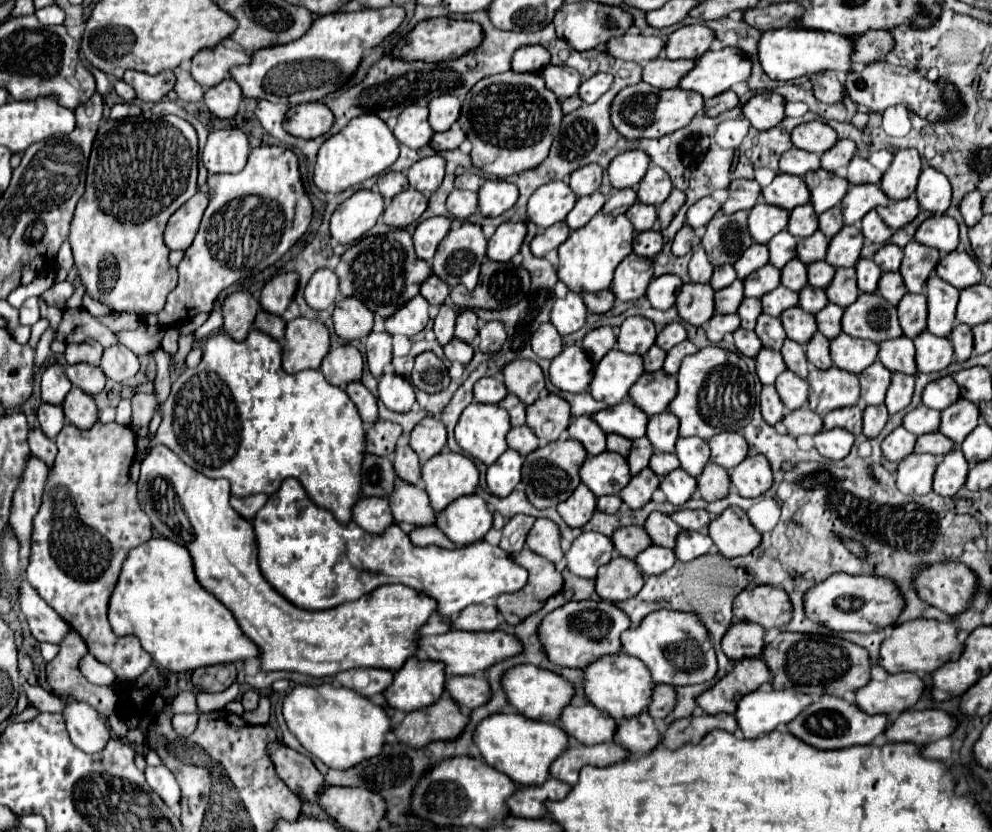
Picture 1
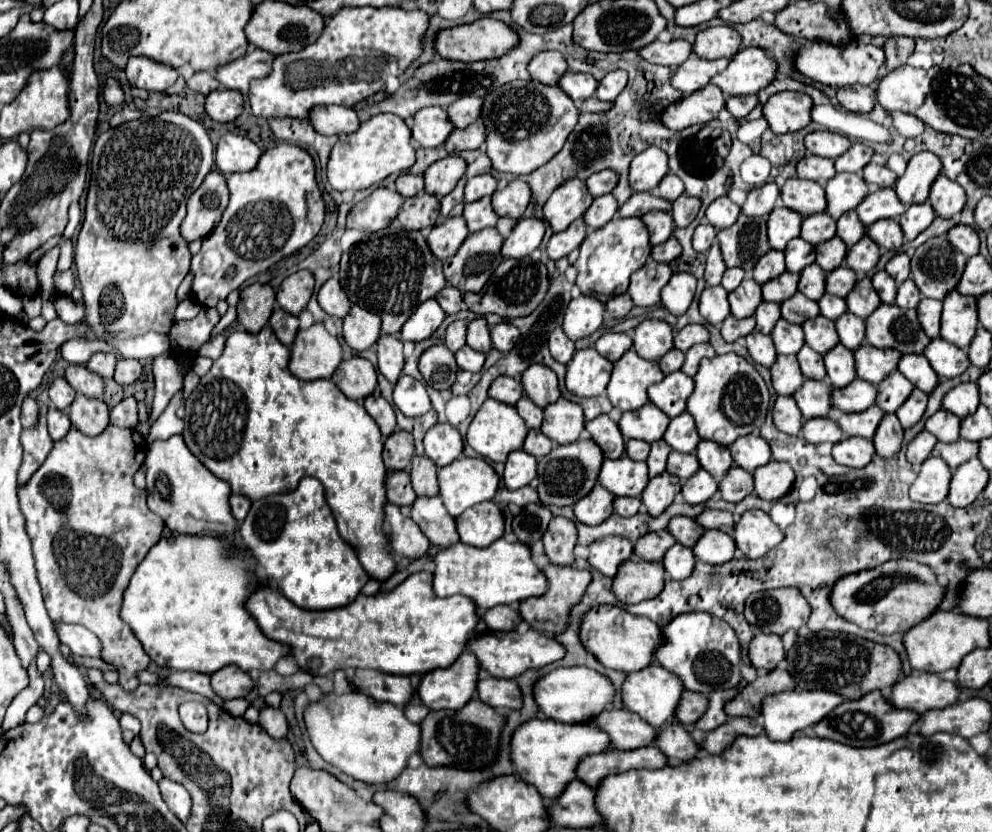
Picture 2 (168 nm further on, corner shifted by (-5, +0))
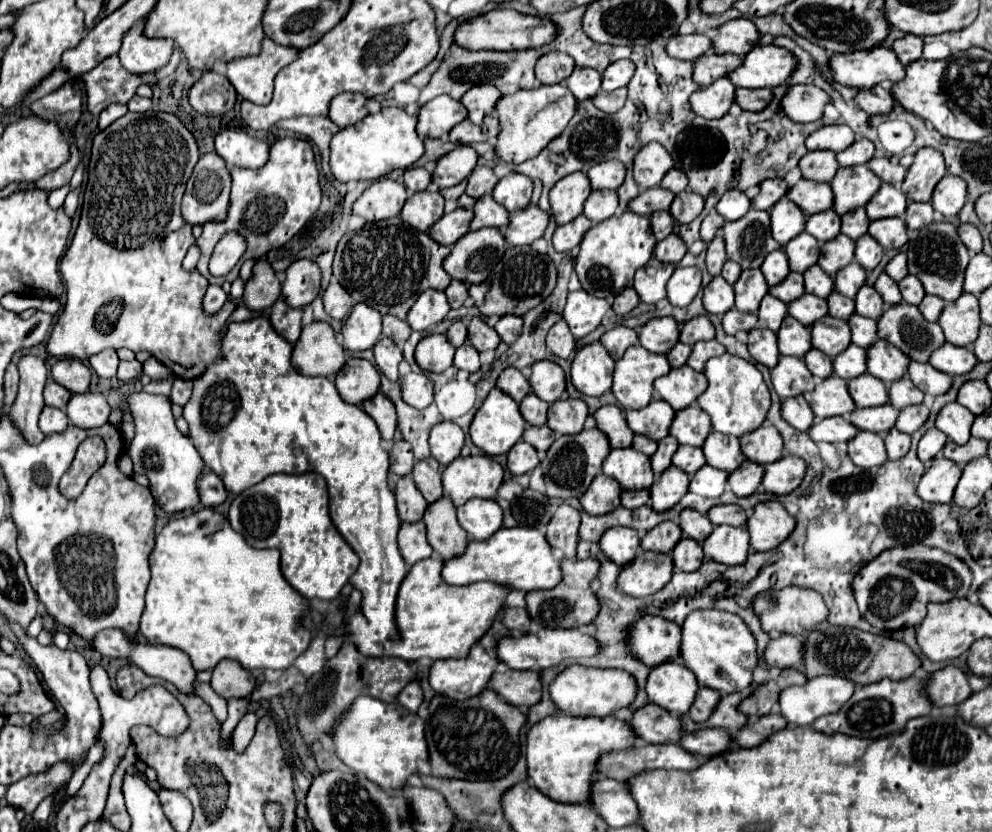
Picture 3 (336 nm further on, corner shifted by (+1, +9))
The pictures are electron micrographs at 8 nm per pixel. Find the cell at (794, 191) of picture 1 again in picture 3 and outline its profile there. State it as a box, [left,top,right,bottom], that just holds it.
[789,180,833,216]

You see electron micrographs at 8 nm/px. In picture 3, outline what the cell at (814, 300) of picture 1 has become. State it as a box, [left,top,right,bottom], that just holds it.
[829,292,855,320]

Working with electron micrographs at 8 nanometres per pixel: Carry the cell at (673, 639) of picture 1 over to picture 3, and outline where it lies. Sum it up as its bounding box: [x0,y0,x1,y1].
[681,610,759,694]

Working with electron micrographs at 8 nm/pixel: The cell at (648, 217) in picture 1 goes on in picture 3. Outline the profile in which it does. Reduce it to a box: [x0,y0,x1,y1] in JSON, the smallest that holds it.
[651,212,673,240]

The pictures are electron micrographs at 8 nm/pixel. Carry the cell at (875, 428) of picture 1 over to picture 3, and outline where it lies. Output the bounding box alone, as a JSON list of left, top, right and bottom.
[885,428,911,460]

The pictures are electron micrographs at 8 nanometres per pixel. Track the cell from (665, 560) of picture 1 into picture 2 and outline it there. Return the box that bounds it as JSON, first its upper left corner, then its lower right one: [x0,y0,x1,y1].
[663,543,695,579]

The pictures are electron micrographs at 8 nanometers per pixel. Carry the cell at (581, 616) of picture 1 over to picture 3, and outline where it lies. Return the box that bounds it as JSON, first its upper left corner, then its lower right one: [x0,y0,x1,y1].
[627,616,681,666]

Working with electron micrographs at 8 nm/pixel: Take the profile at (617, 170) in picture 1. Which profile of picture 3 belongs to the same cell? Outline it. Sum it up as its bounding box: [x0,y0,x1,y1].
[633,142,673,192]

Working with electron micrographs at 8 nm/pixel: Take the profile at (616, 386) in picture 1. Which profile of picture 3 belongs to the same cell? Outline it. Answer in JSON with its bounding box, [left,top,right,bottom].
[613,346,671,410]

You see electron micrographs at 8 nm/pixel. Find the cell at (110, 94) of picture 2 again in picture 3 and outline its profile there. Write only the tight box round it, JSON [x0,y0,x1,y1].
[81,54,157,116]

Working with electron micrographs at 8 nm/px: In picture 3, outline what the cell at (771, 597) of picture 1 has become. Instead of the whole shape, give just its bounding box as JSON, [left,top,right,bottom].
[753,586,829,638]

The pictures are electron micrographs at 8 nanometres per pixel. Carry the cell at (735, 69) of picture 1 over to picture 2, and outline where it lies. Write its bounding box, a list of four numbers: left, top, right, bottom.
[711,47,775,97]

